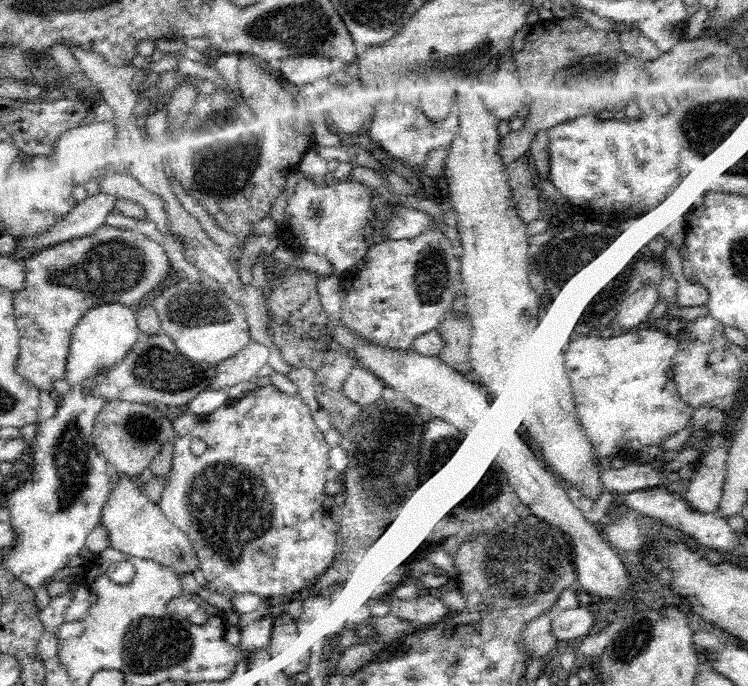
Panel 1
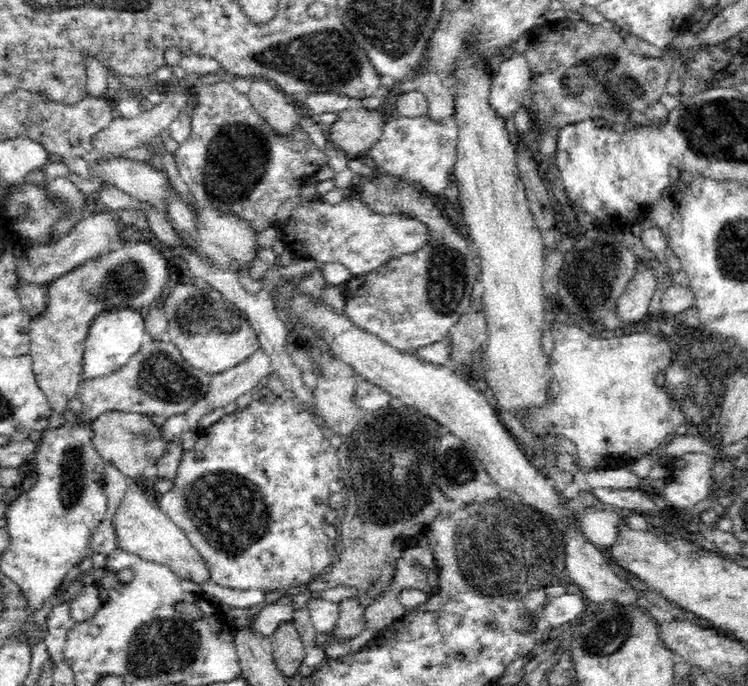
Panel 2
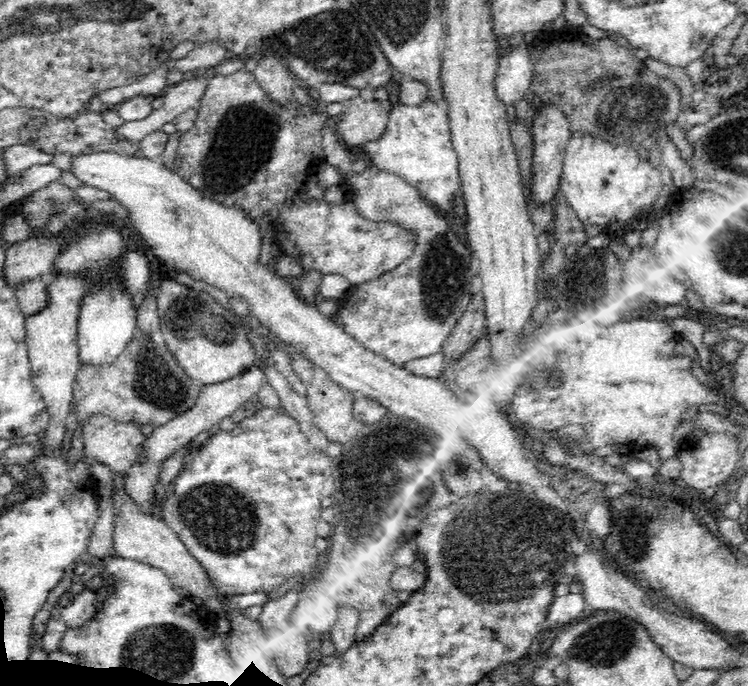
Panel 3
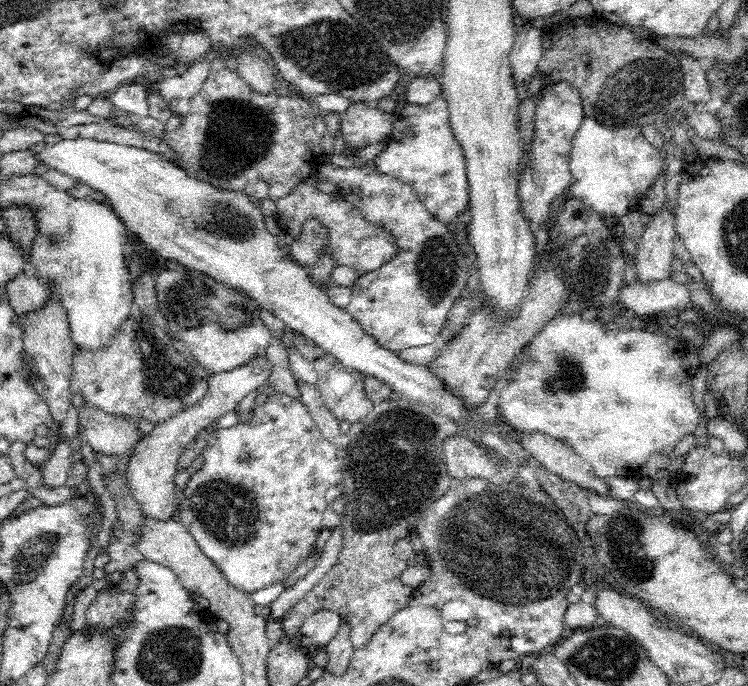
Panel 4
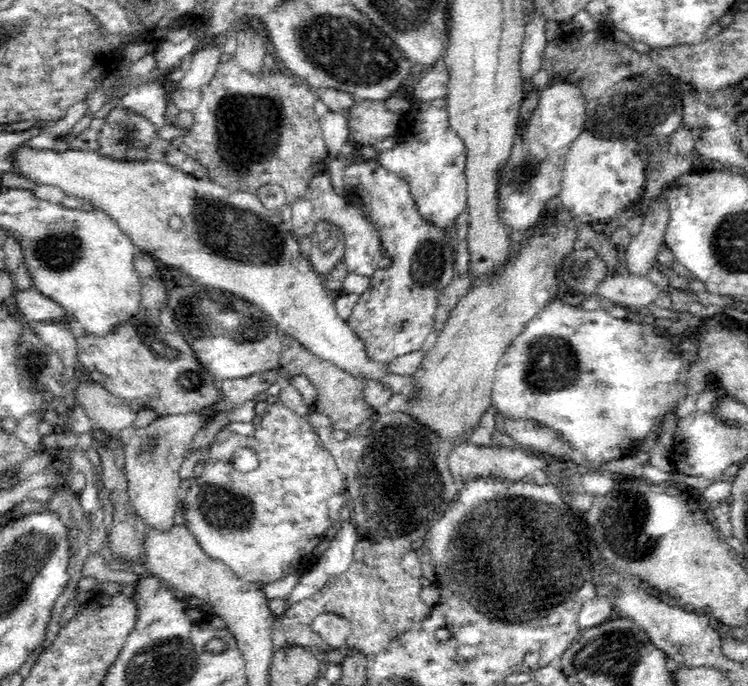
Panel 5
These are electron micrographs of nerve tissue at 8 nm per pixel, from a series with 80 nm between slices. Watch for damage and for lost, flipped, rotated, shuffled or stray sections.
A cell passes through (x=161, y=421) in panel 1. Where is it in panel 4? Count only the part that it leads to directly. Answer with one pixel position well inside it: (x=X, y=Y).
(x=103, y=433)

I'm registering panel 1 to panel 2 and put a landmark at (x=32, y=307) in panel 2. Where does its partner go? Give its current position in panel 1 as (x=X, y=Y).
(x=16, y=291)

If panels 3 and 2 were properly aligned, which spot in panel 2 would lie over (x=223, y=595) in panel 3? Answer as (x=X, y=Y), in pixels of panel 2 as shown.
(x=229, y=591)

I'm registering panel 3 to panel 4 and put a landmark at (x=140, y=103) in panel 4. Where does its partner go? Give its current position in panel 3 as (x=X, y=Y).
(x=151, y=110)

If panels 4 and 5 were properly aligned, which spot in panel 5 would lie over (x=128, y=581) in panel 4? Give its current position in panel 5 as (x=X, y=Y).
(x=114, y=591)

